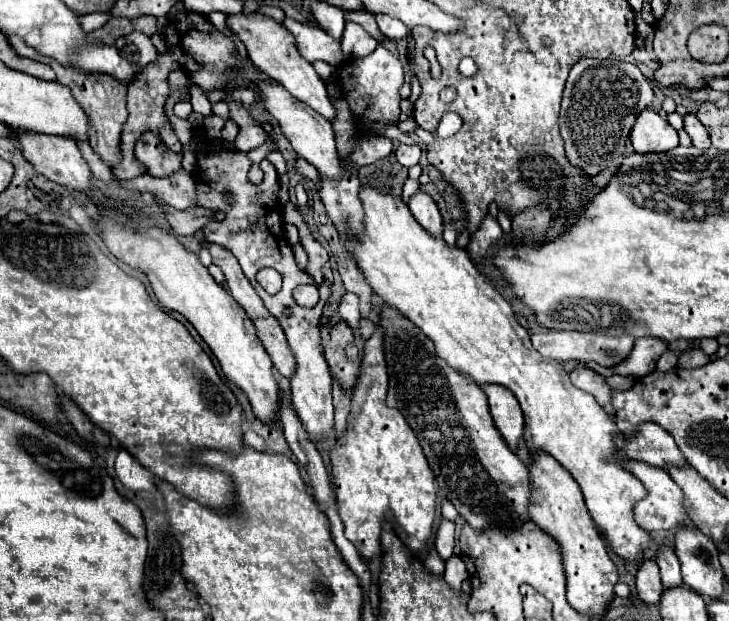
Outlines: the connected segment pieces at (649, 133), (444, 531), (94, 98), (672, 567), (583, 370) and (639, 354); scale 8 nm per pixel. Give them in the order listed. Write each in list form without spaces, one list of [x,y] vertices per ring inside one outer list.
[[[643,110],[631,130],[631,144],[635,152],[643,154],[667,152],[679,146],[679,138],[669,122],[663,120],[657,112]]]
[[[443,520],[439,524],[439,530],[437,530],[437,542],[435,542],[435,548],[439,552],[439,556],[443,558],[443,562],[449,560],[449,556],[453,556],[453,530],[455,530],[455,524],[449,522],[449,520]]]
[[[11,36],[11,46],[13,50],[19,54],[19,56],[27,56],[27,58],[33,58],[33,60],[39,60],[39,62],[47,62],[55,74],[57,74],[57,82],[61,84],[67,84],[73,92],[73,96],[77,98],[77,102],[81,104],[81,108],[87,112],[89,116],[89,124],[91,124],[91,138],[89,138],[89,144],[91,148],[95,150],[95,154],[109,166],[117,166],[121,160],[123,160],[123,154],[121,154],[121,128],[129,116],[127,112],[127,106],[125,106],[125,98],[127,98],[127,88],[123,84],[119,84],[115,78],[107,76],[107,74],[87,74],[87,72],[75,72],[75,70],[69,70],[69,68],[63,68],[61,64],[55,64],[49,60],[45,60],[45,56],[41,56],[39,52],[33,52],[33,48],[25,46],[23,40],[19,40],[17,36]]]
[[[661,546],[657,552],[657,564],[661,568],[661,582],[665,588],[675,588],[681,586],[681,570],[679,570],[679,560],[675,552],[667,546]]]
[[[581,366],[581,368],[575,368],[575,370],[571,372],[571,382],[573,382],[575,386],[581,386],[583,390],[589,390],[589,392],[595,396],[595,400],[601,404],[601,408],[603,408],[611,418],[615,418],[615,410],[613,410],[611,400],[609,400],[611,388],[605,384],[605,380],[603,380],[601,374],[597,374],[595,370],[591,370],[589,366]]]
[[[637,338],[627,360],[623,360],[617,366],[611,366],[609,370],[613,374],[627,376],[627,378],[643,378],[653,372],[653,366],[659,360],[659,356],[663,354],[663,350],[667,350],[667,342],[663,342],[663,340]]]

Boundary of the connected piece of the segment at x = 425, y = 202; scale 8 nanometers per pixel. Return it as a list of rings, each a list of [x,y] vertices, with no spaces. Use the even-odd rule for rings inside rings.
[[[417,192],[411,200],[409,200],[409,210],[415,216],[415,220],[435,238],[443,236],[443,218],[437,210],[437,204],[433,202],[433,198],[425,192]]]

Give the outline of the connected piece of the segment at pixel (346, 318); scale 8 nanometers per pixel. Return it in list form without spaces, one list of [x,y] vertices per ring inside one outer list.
[[[346,292],[345,296],[339,302],[339,318],[343,322],[347,322],[353,330],[353,334],[357,338],[361,338],[361,330],[359,330],[359,322],[361,322],[361,314],[359,314],[359,296]]]

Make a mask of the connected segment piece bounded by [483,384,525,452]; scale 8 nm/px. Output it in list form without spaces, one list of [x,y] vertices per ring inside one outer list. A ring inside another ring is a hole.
[[[487,384],[487,386],[483,386],[483,390],[489,398],[489,410],[491,410],[495,426],[499,428],[507,446],[515,452],[519,442],[523,440],[523,428],[525,428],[525,420],[523,420],[519,402],[503,386]]]

